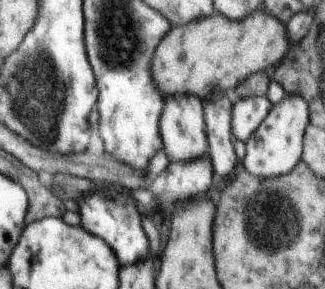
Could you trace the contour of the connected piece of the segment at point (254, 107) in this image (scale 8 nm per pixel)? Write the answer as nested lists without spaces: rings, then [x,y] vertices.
[[[266,95],[235,99],[232,105],[232,135],[244,143],[263,123],[270,109]]]

